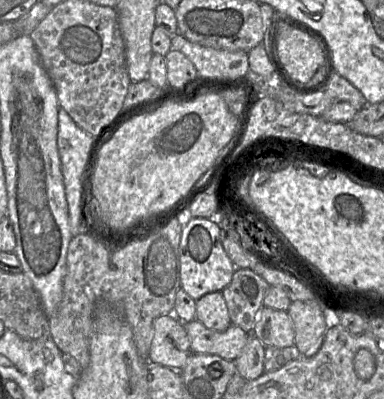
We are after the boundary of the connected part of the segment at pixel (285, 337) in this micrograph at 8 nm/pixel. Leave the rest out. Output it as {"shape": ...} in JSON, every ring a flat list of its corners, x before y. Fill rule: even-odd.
{"shape":[[263,306,259,311,252,334,264,346,279,348,294,346,294,327,287,311,284,310]]}

